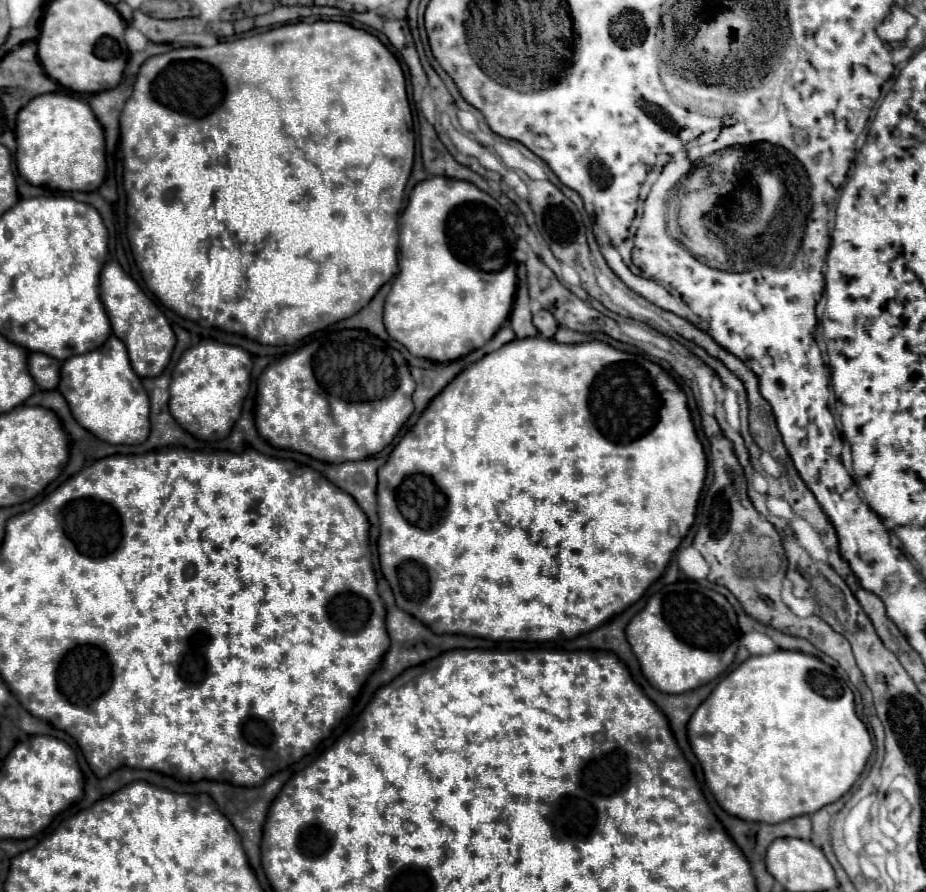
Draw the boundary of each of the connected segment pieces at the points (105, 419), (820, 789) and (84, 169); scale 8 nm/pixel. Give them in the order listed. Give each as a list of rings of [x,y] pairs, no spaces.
[[[117,336],[87,354],[63,362],[59,392],[71,406],[75,420],[109,444],[141,444],[149,436],[149,396],[133,372],[125,344]]]
[[[793,650],[751,656],[739,664],[697,708],[687,734],[719,806],[741,820],[761,820],[765,824],[813,814],[837,802],[855,784],[873,752],[871,734],[855,712],[851,686],[839,682],[835,670],[817,656]]]
[[[49,92],[33,98],[17,114],[17,170],[33,186],[93,192],[105,178],[105,134],[85,100]]]

